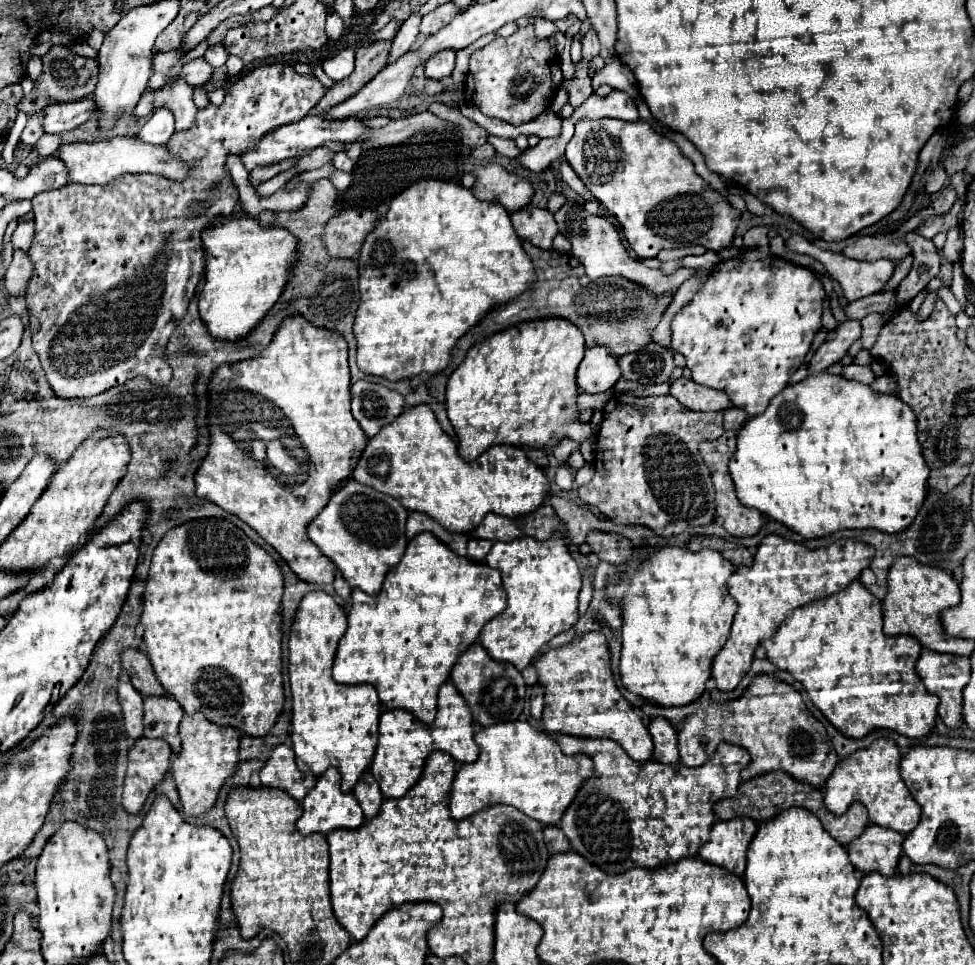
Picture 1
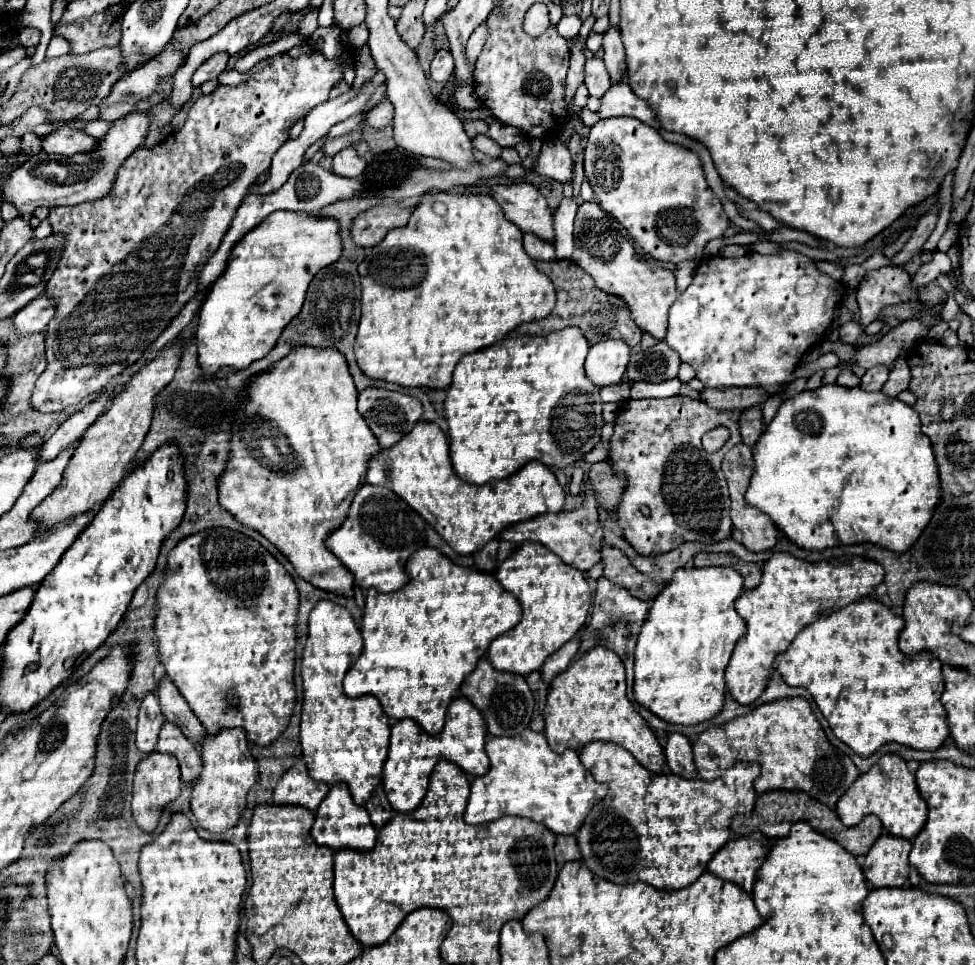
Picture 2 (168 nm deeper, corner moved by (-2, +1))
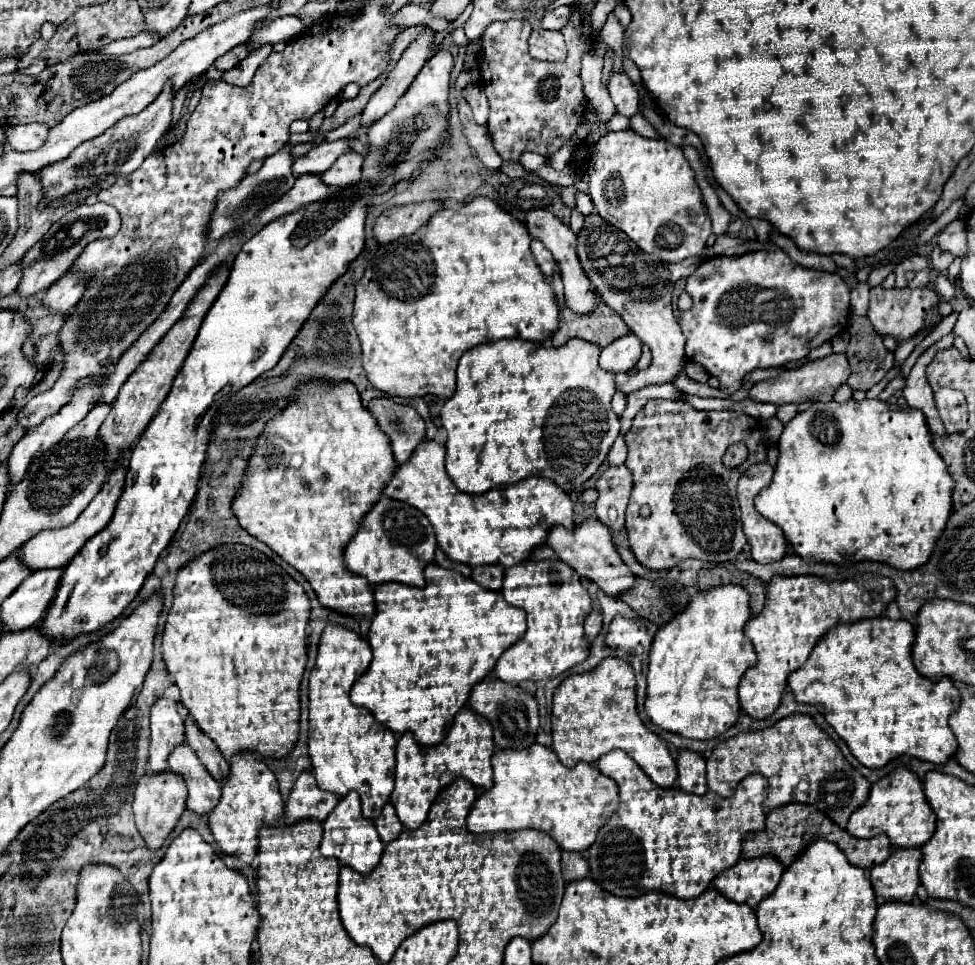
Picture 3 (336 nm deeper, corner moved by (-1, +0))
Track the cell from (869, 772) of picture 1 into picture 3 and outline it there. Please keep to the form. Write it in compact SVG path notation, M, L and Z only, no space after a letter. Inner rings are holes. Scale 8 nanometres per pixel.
M897 768L889 776L881 778L871 788L871 796L863 808L851 814L847 832L855 838L873 838L877 834L887 834L893 846L899 848L921 848L931 840L935 832L935 812L931 810L919 776L907 768Z

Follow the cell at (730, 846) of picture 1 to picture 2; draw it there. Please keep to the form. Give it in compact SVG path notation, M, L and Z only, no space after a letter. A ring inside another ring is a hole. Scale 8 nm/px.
M750 833L750 835L744 835L744 837L732 837L708 863L708 871L718 875L720 879L726 879L726 881L732 881L736 885L740 885L744 891L752 893L752 885L756 881L756 869L760 867L760 863L764 861L766 853L770 851L772 847L772 839L766 839L762 833Z

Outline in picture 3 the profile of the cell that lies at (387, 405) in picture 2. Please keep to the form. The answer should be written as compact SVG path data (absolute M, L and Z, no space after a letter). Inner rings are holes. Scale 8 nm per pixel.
M375 398L369 404L369 412L377 418L383 432L391 438L395 460L405 464L415 448L425 440L423 418L411 406L395 404L389 398Z

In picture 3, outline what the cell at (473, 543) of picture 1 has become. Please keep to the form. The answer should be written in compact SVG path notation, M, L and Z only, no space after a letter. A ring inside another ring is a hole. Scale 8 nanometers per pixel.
M477 566L477 568L473 568L471 578L473 578L481 588L499 592L501 586L503 586L503 570L505 570L503 566Z

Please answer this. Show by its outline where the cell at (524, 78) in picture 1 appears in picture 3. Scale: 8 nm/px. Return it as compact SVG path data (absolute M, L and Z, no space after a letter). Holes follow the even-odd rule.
M559 6L557 10L543 16L541 28L559 30L565 36L565 62L539 62L529 56L527 42L533 26L527 20L495 22L481 36L481 86L489 98L487 128L493 138L493 146L503 160L519 162L523 152L535 152L549 160L565 142L573 138L577 128L585 122L585 112L589 110L581 80L581 58L589 50L589 44L581 38L583 34L591 32L593 48L593 28L589 26L589 12L585 10L583 20L577 8Z

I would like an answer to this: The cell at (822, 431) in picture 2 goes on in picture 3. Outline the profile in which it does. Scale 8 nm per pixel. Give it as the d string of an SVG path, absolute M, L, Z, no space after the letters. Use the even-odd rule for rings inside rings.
M865 398L863 402L849 400L845 404L831 400L827 404L811 404L805 412L799 412L789 424L785 424L781 440L779 440L779 462L775 466L773 482L767 486L767 490L763 490L755 498L755 508L763 518L767 518L769 522L773 522L775 526L779 526L783 530L783 534L785 534L787 542L793 546L795 554L807 562L829 562L829 564L837 564L837 566L847 566L847 564L855 564L855 562L863 562L863 560L875 560L875 562L883 562L883 564L889 564L899 570L915 570L915 568L927 564L941 532L947 526L947 520L953 512L953 506L951 506L953 488L955 488L953 478L947 472L947 466L945 466L943 458L939 456L939 452L933 448L931 432L929 432L925 414L921 410L913 410L913 408L907 408L907 412L893 410L887 402L869 400L869 398Z

